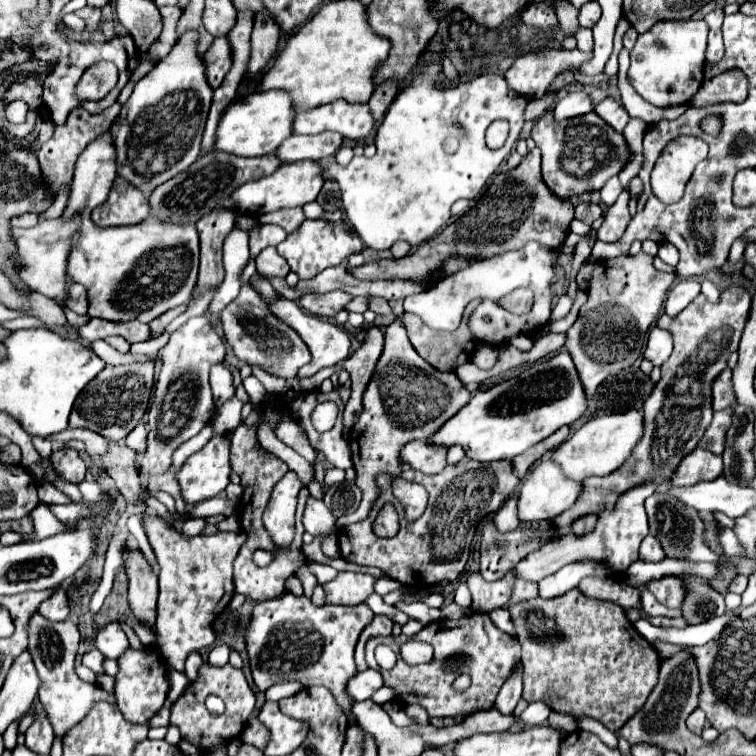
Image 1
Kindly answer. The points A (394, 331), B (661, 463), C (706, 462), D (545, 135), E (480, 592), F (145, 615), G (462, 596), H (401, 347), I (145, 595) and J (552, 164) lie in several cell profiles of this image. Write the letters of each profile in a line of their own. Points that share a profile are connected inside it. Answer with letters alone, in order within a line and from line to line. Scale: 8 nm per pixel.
A H
B
C
D J
E
F I
G

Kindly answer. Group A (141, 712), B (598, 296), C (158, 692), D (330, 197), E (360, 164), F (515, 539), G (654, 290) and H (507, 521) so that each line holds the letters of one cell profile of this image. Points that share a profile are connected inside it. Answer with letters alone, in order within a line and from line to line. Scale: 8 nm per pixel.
A C
B G
D
E
F
H

